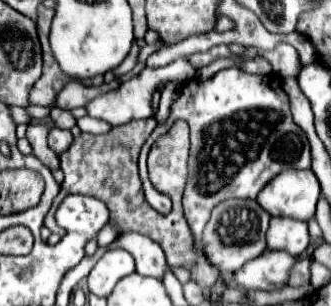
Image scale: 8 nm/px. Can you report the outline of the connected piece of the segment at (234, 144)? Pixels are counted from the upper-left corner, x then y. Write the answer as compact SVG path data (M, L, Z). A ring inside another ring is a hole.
M225 68L219 70L211 80L185 82L179 90L179 98L171 106L171 116L173 120L169 120L169 124L175 124L175 120L185 120L191 128L189 180L183 194L183 212L193 232L195 250L199 252L197 262L191 268L191 280L197 282L203 290L207 290L217 282L221 274L215 266L211 266L211 262L203 254L203 228L211 216L211 208L215 208L215 204L227 198L257 198L259 190L263 190L267 182L271 182L281 170L311 168L309 140L305 132L293 122L289 96L283 92L281 78L275 74L259 76L259 74L241 72L237 68Z

